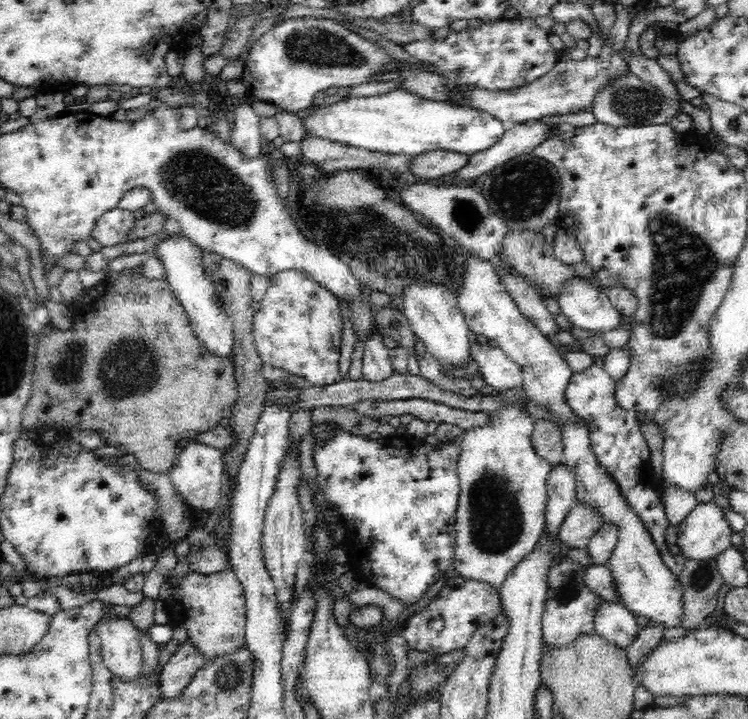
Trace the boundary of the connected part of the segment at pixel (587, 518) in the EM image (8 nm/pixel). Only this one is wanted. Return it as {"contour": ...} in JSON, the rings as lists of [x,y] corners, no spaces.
{"contour":[[[576,501],[562,526],[559,528],[558,540],[562,541],[566,549],[587,548],[589,540],[602,528],[603,522],[593,508],[579,505]]]}

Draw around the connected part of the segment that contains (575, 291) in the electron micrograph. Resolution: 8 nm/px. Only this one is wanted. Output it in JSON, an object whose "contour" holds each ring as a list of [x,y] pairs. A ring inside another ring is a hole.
{"contour":[[[573,279],[558,294],[560,312],[573,326],[610,332],[622,326],[622,314],[611,305],[606,289],[586,279]]]}

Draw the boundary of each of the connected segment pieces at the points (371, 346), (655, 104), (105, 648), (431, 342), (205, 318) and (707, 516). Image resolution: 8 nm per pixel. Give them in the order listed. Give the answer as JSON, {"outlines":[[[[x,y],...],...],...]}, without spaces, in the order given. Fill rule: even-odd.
{"outlines":[[[[375,322],[373,324],[372,334],[364,344],[362,378],[377,383],[386,380],[395,372],[392,369],[392,361],[389,357],[390,350],[384,345],[384,336],[377,330]]],[[[629,73],[626,76],[615,77],[612,82],[608,82],[598,92],[597,98],[594,98],[591,111],[596,116],[597,122],[614,127],[666,124],[680,113],[680,109],[666,100],[662,93],[656,86],[652,86],[652,83],[646,82],[636,74]]],[[[116,615],[95,626],[103,663],[112,676],[134,682],[142,670],[141,630],[127,618]]],[[[413,282],[402,290],[401,298],[403,313],[411,329],[415,336],[422,340],[426,346],[425,350],[440,362],[441,370],[448,372],[466,365],[470,346],[469,326],[466,326],[465,317],[455,301],[453,290],[442,283]]],[[[182,234],[162,238],[156,244],[156,256],[164,265],[164,275],[168,285],[172,287],[174,297],[182,303],[185,313],[188,315],[193,331],[198,340],[202,342],[203,348],[217,358],[229,358],[233,360],[234,354],[234,325],[223,309],[221,303],[215,296],[213,282],[208,280],[202,265],[202,255],[204,250],[196,246]]],[[[714,501],[698,503],[677,526],[680,557],[714,559],[732,546],[732,529],[724,517],[724,509]]]]}

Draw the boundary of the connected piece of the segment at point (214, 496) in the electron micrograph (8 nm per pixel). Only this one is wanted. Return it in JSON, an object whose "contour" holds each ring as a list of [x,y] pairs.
{"contour":[[[189,441],[184,449],[176,453],[175,462],[170,468],[170,478],[173,486],[182,493],[182,497],[186,499],[188,505],[206,510],[210,514],[218,505],[223,465],[224,459],[221,450],[204,443],[198,443],[198,441]]]}

